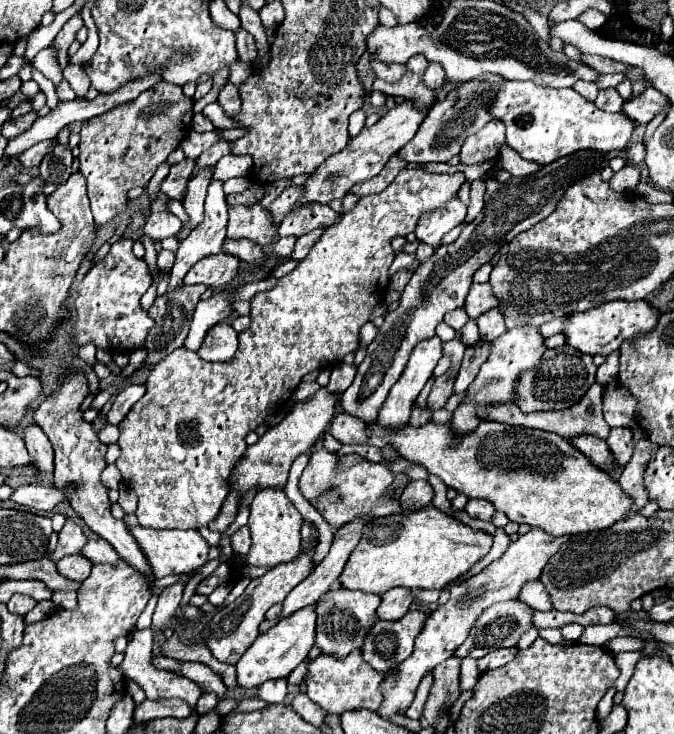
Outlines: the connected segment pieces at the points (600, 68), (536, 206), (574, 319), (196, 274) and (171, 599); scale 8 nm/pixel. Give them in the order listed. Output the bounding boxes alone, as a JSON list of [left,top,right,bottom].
[[582,53,630,73],[340,153,602,423],[562,301,658,355],[184,253,240,289],[152,581,186,633]]

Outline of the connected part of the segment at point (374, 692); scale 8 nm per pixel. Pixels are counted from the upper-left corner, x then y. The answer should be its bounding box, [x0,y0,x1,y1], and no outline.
[304,649,396,715]

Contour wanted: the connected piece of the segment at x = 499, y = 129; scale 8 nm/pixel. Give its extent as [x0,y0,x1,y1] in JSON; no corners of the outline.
[460,121,504,165]

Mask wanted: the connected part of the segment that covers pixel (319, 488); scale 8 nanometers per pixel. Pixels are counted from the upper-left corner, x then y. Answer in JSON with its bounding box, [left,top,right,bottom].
[298,449,404,529]

